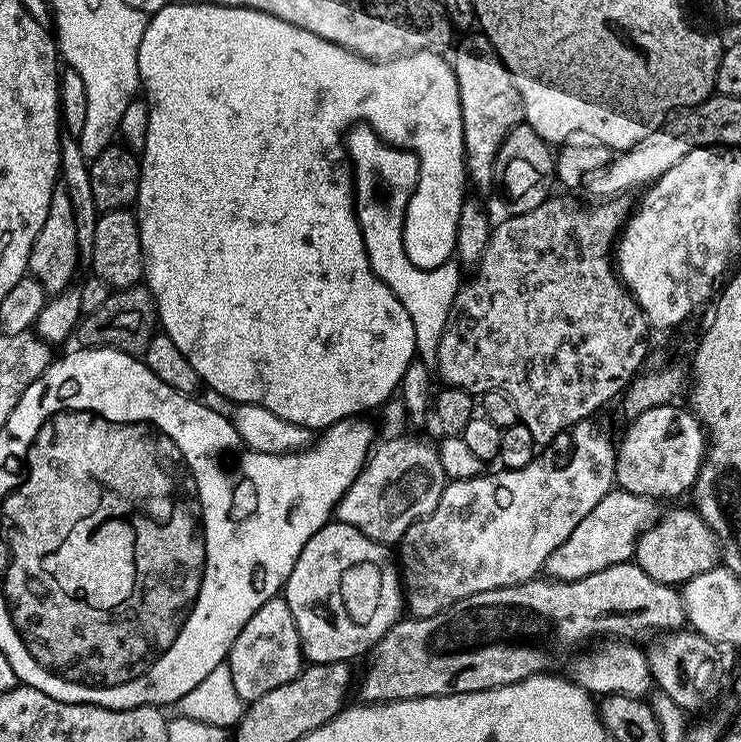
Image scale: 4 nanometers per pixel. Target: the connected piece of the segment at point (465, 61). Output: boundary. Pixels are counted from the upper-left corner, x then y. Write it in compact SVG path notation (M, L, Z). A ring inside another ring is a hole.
M472 30L461 36L464 37L461 40L459 37L451 49L450 63L458 82L462 106L464 171L471 187L473 184L478 191L488 192L494 188L494 162L502 142L506 140L506 134L510 134L514 126L524 123L522 94L518 94L518 86L514 86L510 70L496 55L494 46L483 32Z

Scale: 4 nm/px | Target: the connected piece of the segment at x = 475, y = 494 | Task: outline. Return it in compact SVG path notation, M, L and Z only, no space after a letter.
M596 418L579 420L571 428L572 454L564 468L554 469L552 476L546 477L545 480L536 480L537 465L531 463L518 470L496 470L493 476L481 474L469 480L453 480L445 483L442 498L438 498L438 506L434 506L430 515L424 516L418 522L411 524L404 537L398 541L398 549L400 548L398 571L402 581L402 600L407 611L408 608L412 611L409 613L413 617L430 618L434 614L454 606L454 602L462 602L462 598L470 598L474 594L482 594L486 590L498 590L499 588L509 588L515 584L525 584L527 580L535 580L541 575L543 566L550 558L550 554L554 554L554 550L558 550L558 546L562 546L562 542L566 542L566 538L570 538L570 534L574 534L574 526L578 526L578 522L582 522L582 518L586 518L586 514L590 514L590 510L594 510L594 506L598 506L598 502L602 502L602 498L606 498L606 494L613 491L616 484L616 444L614 443L614 436L612 440L611 434L598 421L599 419Z

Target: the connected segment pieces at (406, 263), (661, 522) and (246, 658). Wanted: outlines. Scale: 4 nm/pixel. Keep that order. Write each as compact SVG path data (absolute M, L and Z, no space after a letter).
M396 256L396 260L382 262L378 266L376 260L370 260L370 266L377 276L381 276L386 286L390 286L392 293L406 306L410 314L410 322L414 322L414 334L416 335L416 351L419 359L424 362L432 362L436 359L436 351L440 345L442 334L448 325L448 317L452 310L452 303L456 300L456 293L460 291L462 277L461 269L456 268L415 268L413 257Z
M676 508L672 513L661 515L654 526L650 526L640 535L636 543L634 563L650 578L663 584L683 586L690 578L721 563L720 544L709 530L699 512L688 508Z
M277 594L266 601L250 622L242 626L238 638L234 638L234 646L230 646L226 663L230 678L234 678L234 690L238 690L238 698L245 702L262 698L262 694L270 694L277 686L286 686L305 667L298 626L283 595Z

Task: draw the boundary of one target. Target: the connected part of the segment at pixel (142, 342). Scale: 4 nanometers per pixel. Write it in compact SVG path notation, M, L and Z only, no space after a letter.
M137 286L135 288L121 288L113 291L110 298L106 298L106 303L94 314L84 316L81 319L75 333L75 339L80 339L79 343L86 348L113 348L119 352L125 352L137 358L143 357L146 346L150 346L152 337L158 332L158 317L156 314L156 299L152 296L147 286Z

